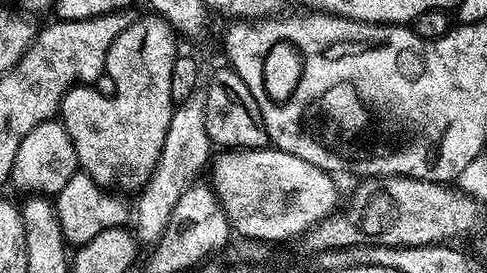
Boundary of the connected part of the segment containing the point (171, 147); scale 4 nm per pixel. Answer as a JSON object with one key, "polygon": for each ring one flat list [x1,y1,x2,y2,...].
{"polygon":[[196,94,182,101,176,107,169,122,169,130,165,134,165,146,161,150,159,165,151,176,149,192,159,199,159,204,147,208,143,216,149,223,158,225,171,213,171,207,181,198,186,188,196,183,199,171,208,165,213,154,213,145,209,134,205,130,205,110,203,109,203,96]]}

